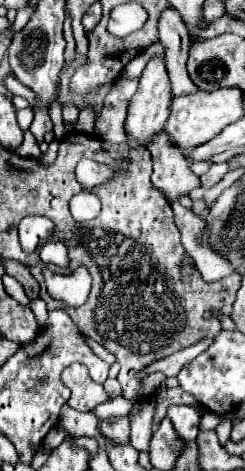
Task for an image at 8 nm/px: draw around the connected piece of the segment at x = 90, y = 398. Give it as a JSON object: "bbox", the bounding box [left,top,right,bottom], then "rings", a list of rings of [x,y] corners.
{"bbox":[62,365,110,411],"rings":[[[71,365],[62,372],[62,381],[70,387],[70,407],[76,411],[92,411],[96,405],[110,401],[102,385],[94,383],[84,365]]]}

